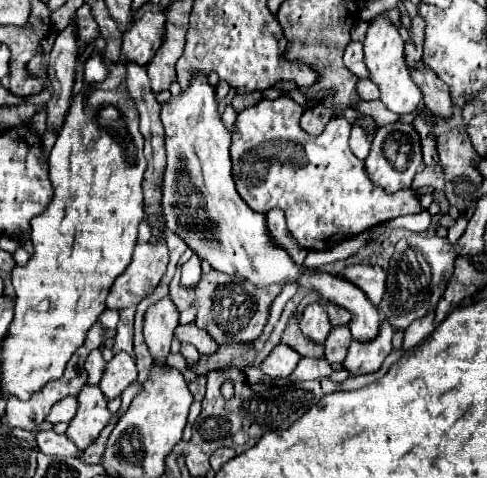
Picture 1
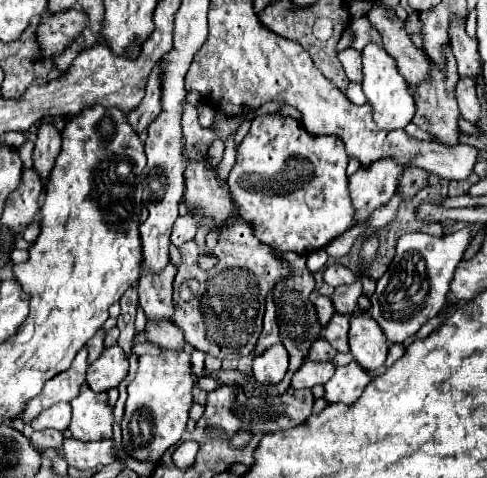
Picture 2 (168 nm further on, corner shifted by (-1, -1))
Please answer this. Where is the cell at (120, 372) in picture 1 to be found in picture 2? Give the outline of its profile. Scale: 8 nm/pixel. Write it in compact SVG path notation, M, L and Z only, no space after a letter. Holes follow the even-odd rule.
M113 344L105 346L101 356L89 364L87 368L87 384L93 392L107 392L113 386L119 386L119 382L127 376L129 362L123 354L123 350Z

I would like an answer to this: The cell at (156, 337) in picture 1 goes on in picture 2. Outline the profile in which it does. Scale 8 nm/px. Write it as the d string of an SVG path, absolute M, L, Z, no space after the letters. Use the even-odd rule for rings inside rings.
M169 260L169 266L161 270L161 274L141 274L137 282L139 304L147 316L147 320L171 318L173 314L173 278L177 274L175 264Z

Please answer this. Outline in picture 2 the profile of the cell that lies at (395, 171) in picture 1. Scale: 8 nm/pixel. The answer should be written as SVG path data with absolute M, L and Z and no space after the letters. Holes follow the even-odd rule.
M377 160L369 168L361 168L349 178L349 196L357 218L353 226L367 222L373 210L385 206L391 200L391 196L397 192L403 170L405 168L393 160Z

